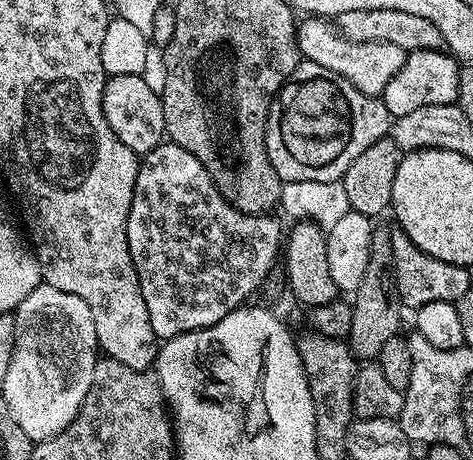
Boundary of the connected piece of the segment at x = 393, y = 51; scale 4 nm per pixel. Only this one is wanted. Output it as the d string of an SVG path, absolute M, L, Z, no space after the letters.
M313 16L307 17L306 22L297 27L298 53L307 62L320 64L320 68L328 68L344 80L348 80L360 92L381 96L384 88L388 88L388 80L404 68L407 51L396 44L387 42L353 42L344 37L330 20Z

